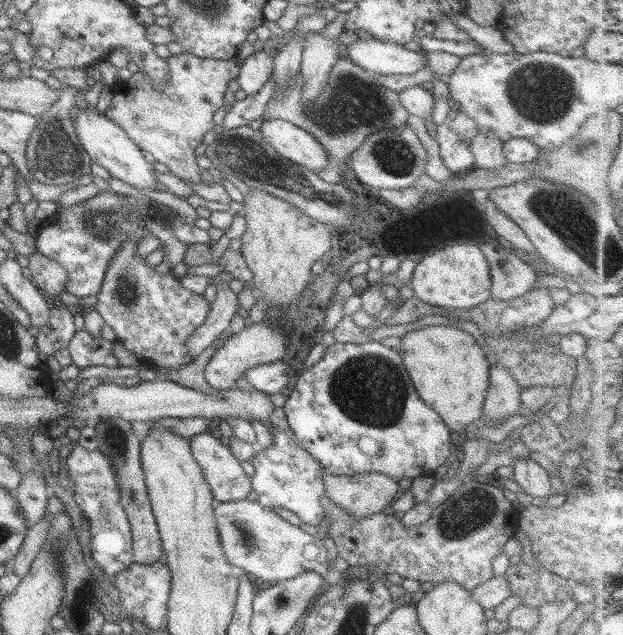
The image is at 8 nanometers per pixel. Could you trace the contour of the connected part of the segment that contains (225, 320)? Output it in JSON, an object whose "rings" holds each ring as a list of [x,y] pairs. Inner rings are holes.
{"rings":[[[218,281],[215,285],[215,297],[209,304],[204,323],[198,326],[185,342],[187,353],[192,358],[215,342],[219,334],[228,330],[229,323],[238,308],[236,294],[228,288],[228,282]]]}

